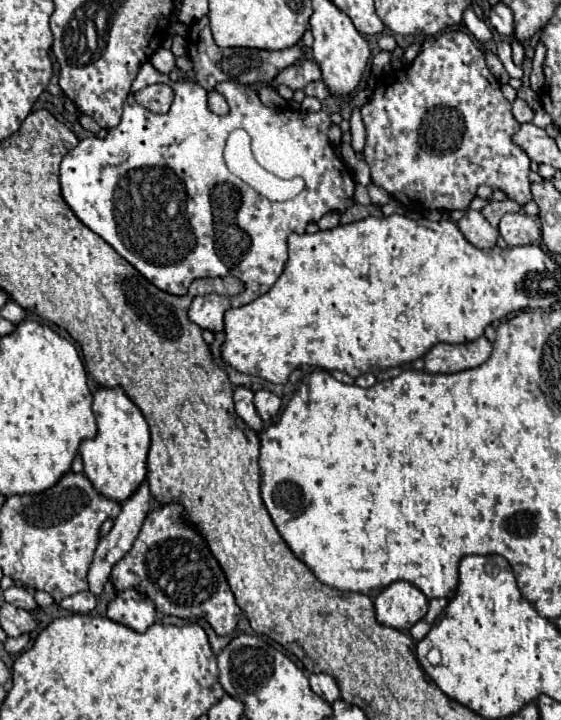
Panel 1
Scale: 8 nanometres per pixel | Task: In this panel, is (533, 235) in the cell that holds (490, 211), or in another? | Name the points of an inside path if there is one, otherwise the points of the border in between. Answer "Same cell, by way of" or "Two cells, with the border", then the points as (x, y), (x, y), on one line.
Two cells, with the border (498, 228), (500, 221), (502, 220), (502, 217), (504, 217), (504, 215), (519, 213), (522, 211)

